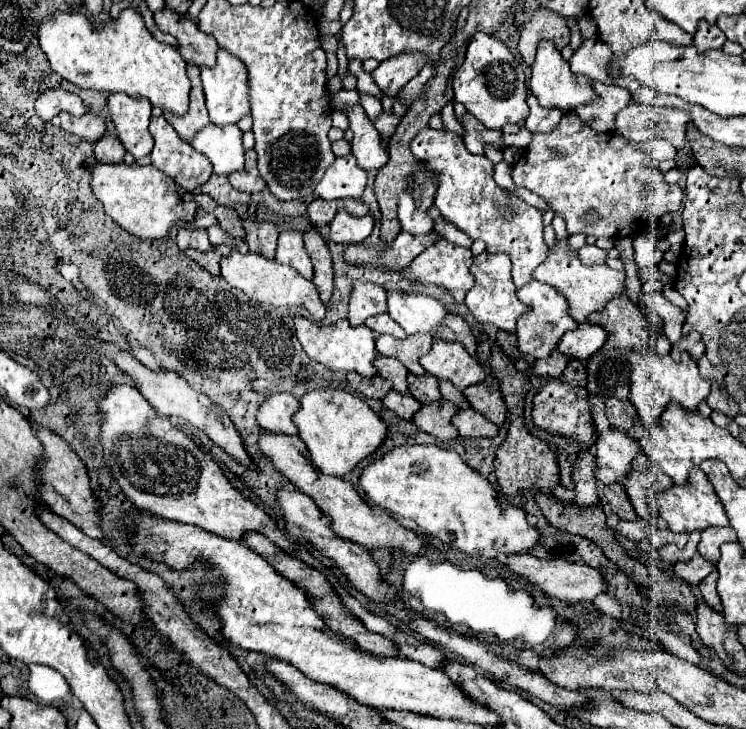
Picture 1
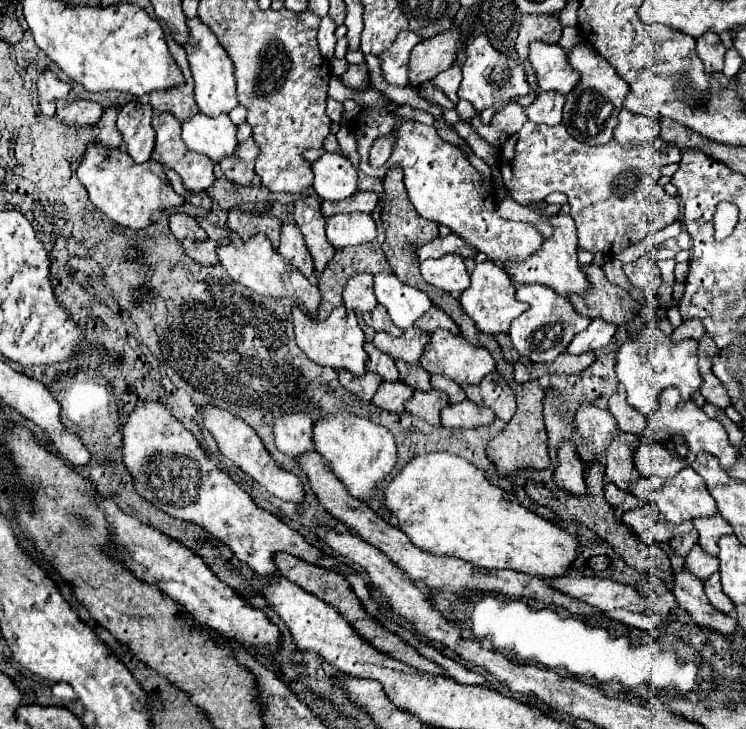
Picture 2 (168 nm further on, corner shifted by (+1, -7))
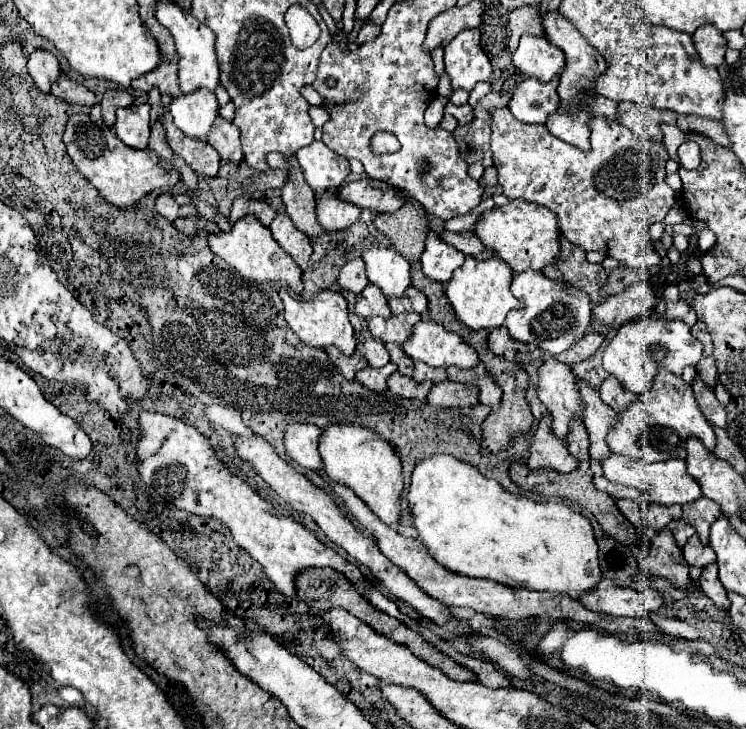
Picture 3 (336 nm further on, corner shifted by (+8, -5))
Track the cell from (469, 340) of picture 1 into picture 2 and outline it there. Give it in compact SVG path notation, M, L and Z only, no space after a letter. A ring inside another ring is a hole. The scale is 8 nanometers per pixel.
M431 305L431 309L427 313L423 313L423 317L419 317L419 321L415 321L415 327L433 333L435 329L447 329L451 333L459 333L457 325L451 321L451 317L447 317L447 313L443 313L443 309L439 309L437 305Z

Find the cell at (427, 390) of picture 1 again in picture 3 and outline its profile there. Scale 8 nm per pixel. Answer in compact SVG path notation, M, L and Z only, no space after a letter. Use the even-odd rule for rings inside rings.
M388 343L386 349L390 353L390 361L398 367L398 373L402 373L406 377L412 377L412 373L414 373L414 361L402 351L402 347L396 345L396 343Z

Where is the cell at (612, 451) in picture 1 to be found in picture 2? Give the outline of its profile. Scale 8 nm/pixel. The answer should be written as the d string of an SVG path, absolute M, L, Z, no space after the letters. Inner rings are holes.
M581 403L573 423L577 433L577 455L585 463L601 459L607 443L617 433L617 425L611 413L591 403Z

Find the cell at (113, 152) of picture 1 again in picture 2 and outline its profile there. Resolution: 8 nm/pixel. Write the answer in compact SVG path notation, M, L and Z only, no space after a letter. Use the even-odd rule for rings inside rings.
M111 105L103 111L97 127L99 127L99 135L97 135L97 141L101 145L107 145L107 147L119 147L121 145L121 133L115 125L115 119L117 119L117 113L119 113L119 107L117 105Z

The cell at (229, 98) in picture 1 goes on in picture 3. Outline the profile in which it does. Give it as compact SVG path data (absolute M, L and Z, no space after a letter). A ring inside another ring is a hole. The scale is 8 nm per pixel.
M156 3L156 19L172 33L178 51L178 77L182 93L194 93L198 89L216 91L220 85L220 69L216 61L216 39L214 33L194 19L188 11L182 11L176 3Z

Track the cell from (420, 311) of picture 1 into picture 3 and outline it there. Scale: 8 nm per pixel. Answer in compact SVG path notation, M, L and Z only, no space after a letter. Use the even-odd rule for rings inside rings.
M370 249L362 255L366 263L366 277L380 287L386 299L400 299L410 287L410 265L394 249Z

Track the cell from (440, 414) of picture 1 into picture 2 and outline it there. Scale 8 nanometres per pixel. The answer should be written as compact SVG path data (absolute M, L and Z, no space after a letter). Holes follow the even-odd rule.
M437 389L431 391L413 391L413 395L407 399L405 409L411 415L421 417L429 425L439 425L439 413L441 407L447 405L447 393L441 393Z

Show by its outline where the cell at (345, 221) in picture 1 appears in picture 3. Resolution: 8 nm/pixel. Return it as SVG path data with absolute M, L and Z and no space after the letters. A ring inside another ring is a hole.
M326 191L322 199L318 195L316 215L318 215L318 223L326 233L336 233L352 227L356 219L360 219L360 207L336 199L336 191Z

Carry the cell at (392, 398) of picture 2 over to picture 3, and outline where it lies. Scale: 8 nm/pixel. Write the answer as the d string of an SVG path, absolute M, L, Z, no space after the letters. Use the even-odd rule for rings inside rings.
M388 363L388 365L384 365L384 367L380 367L380 369L368 367L368 369L360 371L360 375L356 375L356 381L358 381L360 385L364 385L366 389L370 389L370 391L384 393L384 391L388 389L386 381L388 381L388 377L390 377L394 371L396 371L396 365L394 365L394 363Z

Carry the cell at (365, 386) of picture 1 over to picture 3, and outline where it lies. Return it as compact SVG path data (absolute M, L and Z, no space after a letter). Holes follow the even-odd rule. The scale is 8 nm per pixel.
M326 347L326 353L328 353L328 357L332 359L332 363L334 363L334 367L338 369L338 373L340 373L342 377L346 377L348 381L354 381L356 373L358 373L360 369L366 369L366 367L368 367L368 363L366 363L360 355L346 357L346 355L342 355L340 351L336 351L336 347Z

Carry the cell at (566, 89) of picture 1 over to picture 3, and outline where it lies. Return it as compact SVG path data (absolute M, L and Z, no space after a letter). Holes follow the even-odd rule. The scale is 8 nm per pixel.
M522 35L520 45L512 55L512 61L524 75L534 77L540 83L548 83L558 77L566 65L564 53L554 47L544 35Z

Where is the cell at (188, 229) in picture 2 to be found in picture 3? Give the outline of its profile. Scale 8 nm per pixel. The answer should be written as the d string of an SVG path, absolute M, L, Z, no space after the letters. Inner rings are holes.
M166 193L156 199L156 211L158 211L166 221L170 221L170 223L174 223L174 221L180 219L180 217L196 217L196 215L198 215L194 205L180 207L180 205L178 205L170 195L166 195Z

